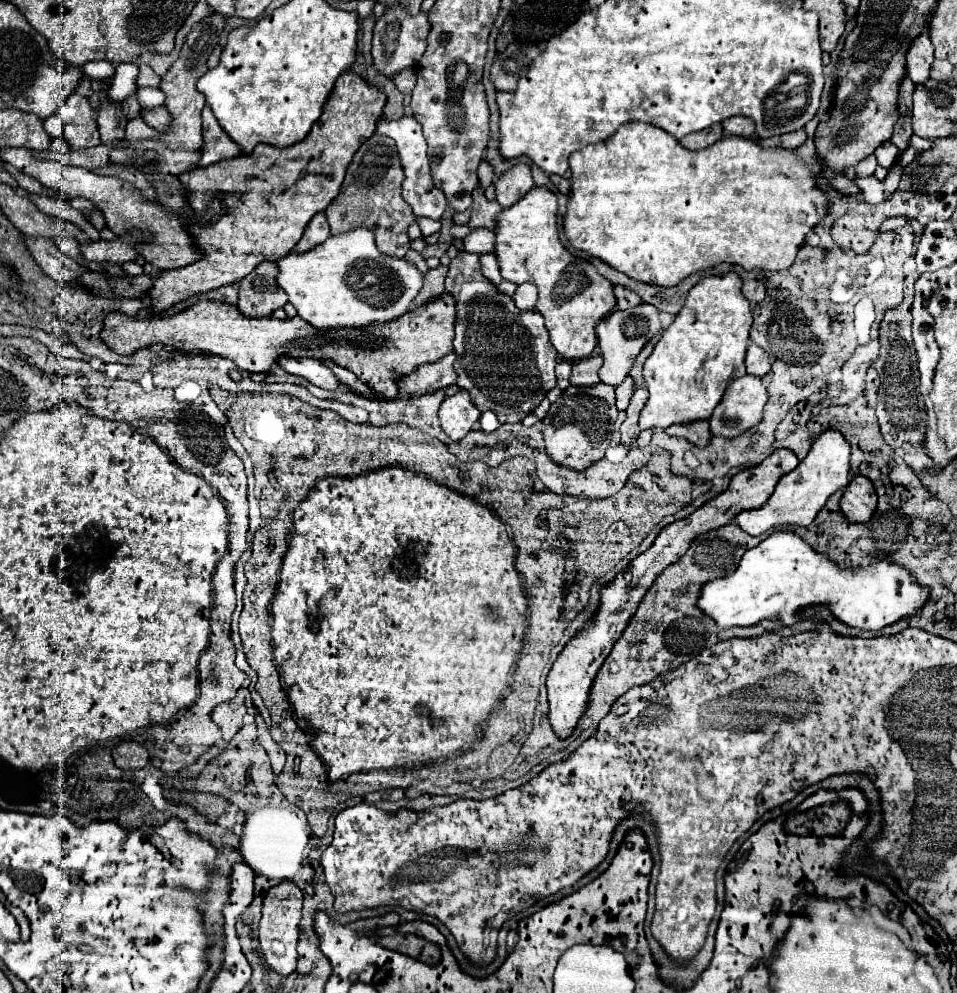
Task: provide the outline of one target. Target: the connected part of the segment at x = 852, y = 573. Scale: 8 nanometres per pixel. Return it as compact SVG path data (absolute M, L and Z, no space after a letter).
M775 531L765 541L761 541L757 547L749 549L743 555L735 573L709 581L703 587L703 593L701 593L701 599L697 605L721 629L751 627L751 625L759 625L765 619L779 621L783 625L795 625L797 613L801 609L819 605L819 607L827 607L835 619L839 619L841 623L845 623L849 627L857 627L863 631L877 631L877 629L893 625L905 617L921 613L929 599L931 599L931 591L927 587L919 585L915 575L909 569L905 569L901 563L895 563L887 557L871 557L871 561L865 567L839 567L837 561L833 561L829 555L817 553L799 535Z

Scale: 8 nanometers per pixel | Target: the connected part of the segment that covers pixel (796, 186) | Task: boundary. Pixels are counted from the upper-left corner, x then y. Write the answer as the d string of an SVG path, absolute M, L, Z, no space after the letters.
M629 121L623 123L611 137L599 143L591 143L579 151L575 151L569 159L571 163L571 193L569 193L569 203L567 203L567 213L563 217L563 231L569 239L569 243L575 249L581 249L615 271L625 273L631 279L649 283L649 285L659 285L659 287L673 287L691 273L711 269L721 263L731 263L739 265L745 271L751 269L787 269L793 265L797 251L805 245L805 237L813 231L813 227L829 213L829 199L823 189L817 187L817 177L815 173L805 165L805 161L789 149L763 149L755 139L747 137L727 137L717 141L713 147L701 149L701 151L685 151L679 141L675 141L669 133L661 131L659 127L651 123L641 123L641 121Z

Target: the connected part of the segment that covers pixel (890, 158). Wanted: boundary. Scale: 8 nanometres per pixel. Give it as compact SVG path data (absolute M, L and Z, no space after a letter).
M889 141L889 143L883 143L881 147L877 147L875 157L877 157L877 163L879 163L881 167L889 169L889 167L893 167L893 165L897 163L897 159L899 159L899 149Z

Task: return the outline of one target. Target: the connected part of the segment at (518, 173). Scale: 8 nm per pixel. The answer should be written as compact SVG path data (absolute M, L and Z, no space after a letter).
M527 165L513 167L511 171L499 177L495 187L497 187L497 203L503 209L511 207L513 203L523 199L523 195L527 195L533 189L533 177L531 177L529 167Z

